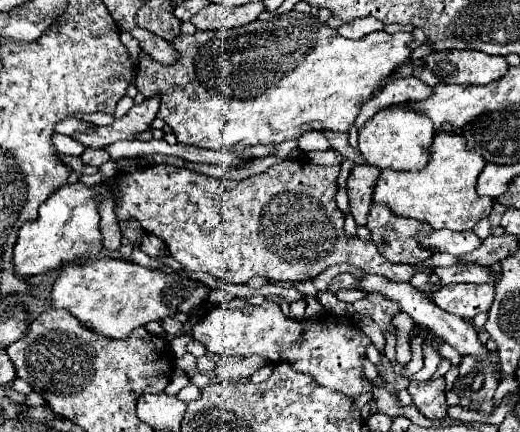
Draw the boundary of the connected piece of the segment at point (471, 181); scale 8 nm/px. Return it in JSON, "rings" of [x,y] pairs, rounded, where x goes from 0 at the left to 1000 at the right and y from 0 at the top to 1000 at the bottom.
{"rings":[[[838,308],[827,382],[800,400],[738,391],[723,419],[715,461],[750,475],[750,484],[769,502],[815,512],[835,530],[908,530],[919,507],[942,498],[950,470],[946,456],[923,456],[915,447],[927,382],[935,382],[931,363],[896,345],[896,317],[888,317],[888,308]]]}

